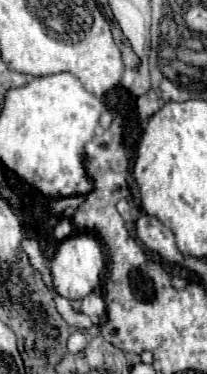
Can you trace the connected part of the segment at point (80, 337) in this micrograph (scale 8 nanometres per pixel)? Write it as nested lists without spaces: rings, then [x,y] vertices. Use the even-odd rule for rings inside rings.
[[[74,331],[68,339],[68,351],[70,353],[80,353],[80,351],[86,349],[86,345],[88,345],[88,339],[82,331]]]

